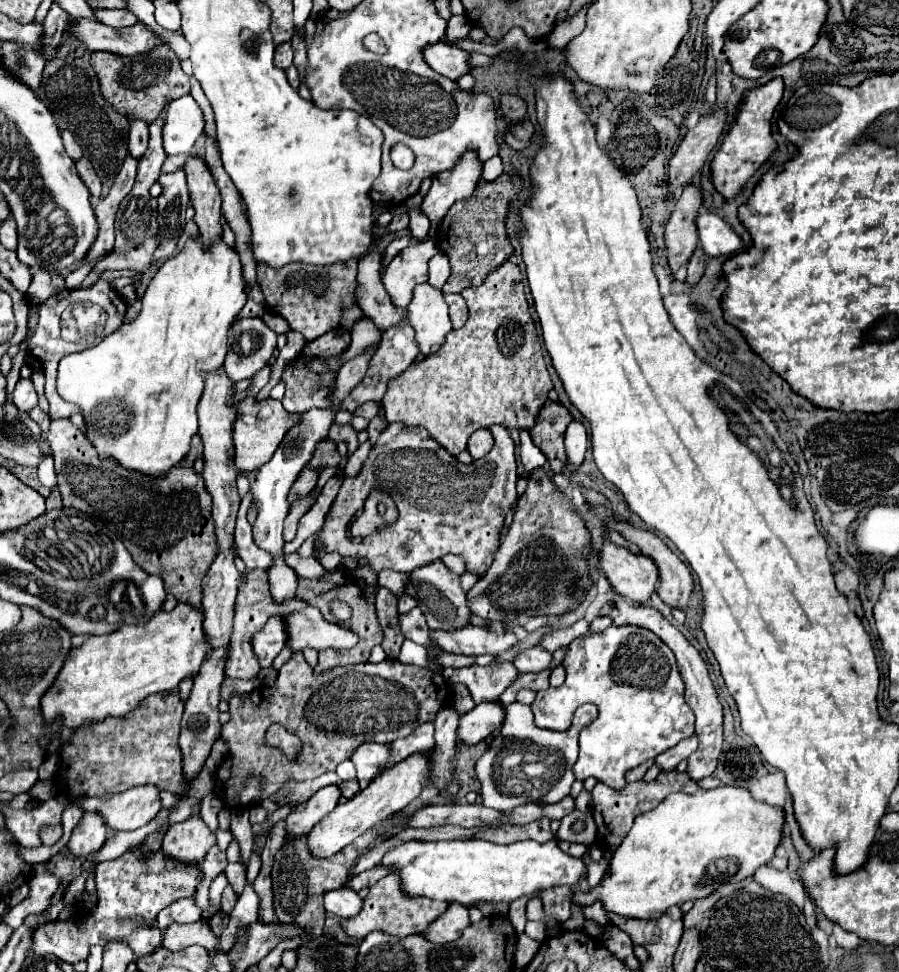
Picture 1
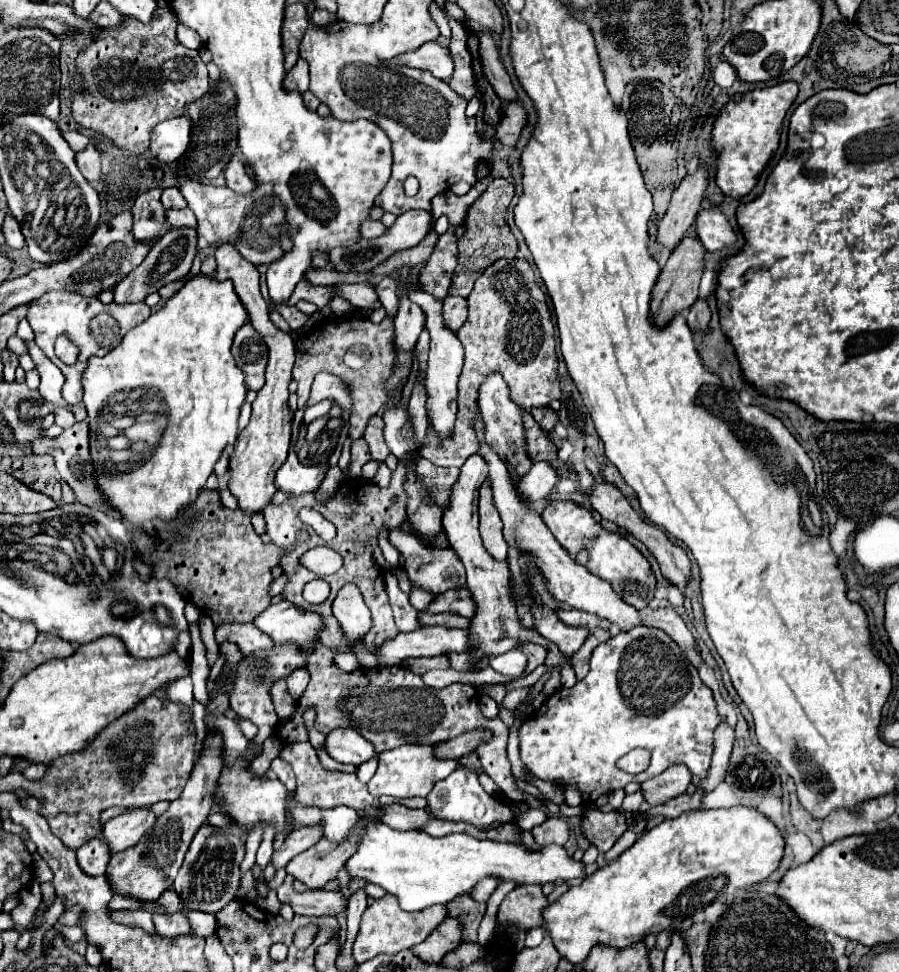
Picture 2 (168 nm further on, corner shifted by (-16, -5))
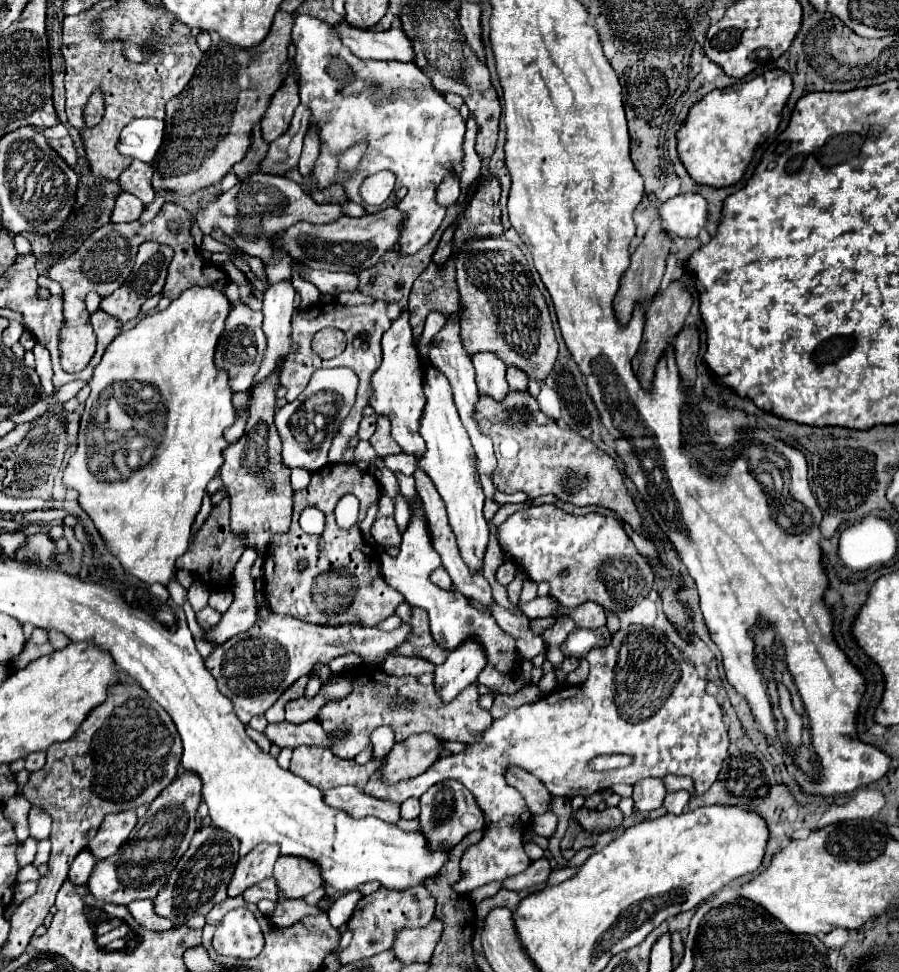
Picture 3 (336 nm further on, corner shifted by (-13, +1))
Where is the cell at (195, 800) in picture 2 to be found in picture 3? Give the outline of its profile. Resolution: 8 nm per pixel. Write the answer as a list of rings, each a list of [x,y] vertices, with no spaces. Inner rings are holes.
[[[183,772],[175,778],[149,806],[147,816],[141,818],[131,838],[117,850],[117,854],[99,860],[89,878],[89,890],[97,900],[113,904],[129,904],[141,898],[155,898],[179,858],[187,852],[189,842],[197,830],[197,808],[201,804],[201,778]]]

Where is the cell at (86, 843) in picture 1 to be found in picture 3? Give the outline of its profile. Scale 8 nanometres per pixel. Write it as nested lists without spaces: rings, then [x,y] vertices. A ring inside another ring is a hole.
[[[81,850],[81,854],[77,854],[77,858],[71,864],[69,870],[69,878],[73,884],[85,884],[89,880],[89,874],[95,866],[97,858],[93,858],[93,854],[89,854],[89,850]]]

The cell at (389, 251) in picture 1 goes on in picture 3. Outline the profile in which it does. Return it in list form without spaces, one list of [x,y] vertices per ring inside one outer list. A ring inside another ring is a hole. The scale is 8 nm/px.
[[[321,368],[315,370],[307,388],[297,400],[279,408],[275,414],[275,426],[283,442],[283,464],[289,468],[305,468],[317,472],[327,466],[327,452],[339,424],[353,408],[357,392],[357,374],[349,368]]]

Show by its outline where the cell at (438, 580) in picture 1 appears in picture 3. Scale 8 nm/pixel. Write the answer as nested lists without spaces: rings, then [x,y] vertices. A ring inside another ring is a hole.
[[[393,516],[375,520],[371,534],[377,540],[377,544],[381,544],[383,548],[391,548],[391,546],[399,548],[401,546],[401,534],[399,534],[399,528],[397,528]]]

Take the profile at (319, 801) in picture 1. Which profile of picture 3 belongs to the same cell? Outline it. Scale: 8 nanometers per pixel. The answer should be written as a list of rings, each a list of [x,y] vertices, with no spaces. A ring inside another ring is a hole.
[[[261,844],[251,850],[245,858],[239,860],[235,874],[229,884],[229,896],[241,894],[245,888],[271,878],[273,876],[273,862],[277,862],[279,850],[273,844]]]

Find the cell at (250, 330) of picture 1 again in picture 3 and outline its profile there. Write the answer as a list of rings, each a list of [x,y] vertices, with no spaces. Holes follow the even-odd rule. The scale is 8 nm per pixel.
[[[241,300],[233,302],[233,310],[227,316],[225,332],[221,334],[219,344],[217,344],[217,352],[215,352],[215,364],[229,372],[233,392],[247,392],[249,390],[249,386],[253,384],[253,378],[257,374],[257,366],[261,364],[261,358],[265,356],[265,334],[261,330],[261,322],[263,322],[261,312],[251,310]]]

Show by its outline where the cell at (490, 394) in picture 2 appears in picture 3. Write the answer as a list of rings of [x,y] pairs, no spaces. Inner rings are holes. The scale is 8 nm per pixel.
[[[479,352],[471,360],[477,372],[479,392],[493,398],[495,402],[501,402],[509,394],[509,384],[505,380],[507,366],[491,352]]]

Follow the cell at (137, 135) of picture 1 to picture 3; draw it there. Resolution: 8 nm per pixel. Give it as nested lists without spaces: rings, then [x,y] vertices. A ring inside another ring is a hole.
[[[253,174],[247,180],[241,180],[231,190],[217,196],[213,202],[199,206],[197,210],[197,224],[203,234],[211,234],[213,230],[221,230],[225,236],[229,236],[235,246],[249,254],[263,260],[269,276],[269,284],[289,280],[289,256],[279,256],[275,250],[275,242],[283,238],[283,232],[291,228],[293,224],[307,220],[311,224],[329,224],[343,216],[343,208],[339,204],[317,204],[311,196],[307,196],[297,182],[285,178],[285,176],[273,176],[273,174]]]

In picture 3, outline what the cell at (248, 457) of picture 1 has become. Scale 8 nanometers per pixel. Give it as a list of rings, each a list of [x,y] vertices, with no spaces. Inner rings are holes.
[[[281,366],[253,390],[253,406],[249,406],[249,420],[243,436],[223,450],[223,466],[219,476],[231,498],[231,530],[247,532],[247,546],[255,546],[259,554],[267,550],[269,536],[275,532],[287,532],[293,514],[293,490],[289,484],[291,470],[281,462],[281,440],[273,426],[277,412],[277,386],[281,378]]]

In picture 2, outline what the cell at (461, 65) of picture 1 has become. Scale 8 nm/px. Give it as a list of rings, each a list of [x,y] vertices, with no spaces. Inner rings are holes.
[[[426,42],[412,52],[404,52],[400,56],[396,56],[394,62],[400,66],[430,70],[440,80],[448,80],[452,76],[452,70],[454,70],[448,48],[440,46],[438,42]]]

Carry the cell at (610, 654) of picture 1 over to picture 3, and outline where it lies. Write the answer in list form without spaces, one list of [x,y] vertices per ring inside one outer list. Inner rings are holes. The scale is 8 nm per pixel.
[[[631,624],[627,628],[619,628],[607,646],[593,648],[587,654],[587,660],[589,660],[589,678],[583,684],[577,686],[561,684],[559,690],[545,694],[537,702],[525,704],[517,710],[511,710],[505,718],[493,720],[483,740],[479,744],[467,746],[463,754],[441,756],[425,774],[419,774],[417,778],[401,780],[393,786],[385,786],[385,782],[381,782],[381,770],[375,770],[375,774],[369,778],[367,786],[363,788],[363,792],[373,798],[403,804],[411,796],[421,798],[421,794],[431,784],[453,778],[475,794],[477,804],[485,812],[485,836],[479,844],[469,846],[461,858],[461,880],[453,886],[453,890],[457,890],[459,894],[467,894],[489,882],[503,882],[505,878],[523,872],[531,864],[521,844],[523,826],[525,826],[523,816],[531,816],[531,812],[525,806],[523,796],[515,788],[507,786],[503,778],[509,766],[519,766],[531,772],[545,784],[545,788],[551,794],[565,796],[565,798],[591,796],[593,792],[607,790],[615,784],[633,786],[637,780],[649,776],[663,778],[667,774],[691,776],[695,782],[695,794],[703,794],[715,782],[729,748],[727,726],[723,722],[723,714],[717,698],[707,694],[705,688],[707,680],[697,678],[695,666],[685,660],[683,652],[673,642],[669,642],[661,632],[645,630],[639,624]],[[601,754],[631,754],[635,756],[635,760],[633,764],[621,770],[595,772],[591,770],[589,764],[593,758]]]

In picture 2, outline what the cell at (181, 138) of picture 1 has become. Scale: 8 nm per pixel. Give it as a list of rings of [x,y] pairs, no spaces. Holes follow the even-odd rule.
[[[186,116],[170,118],[156,124],[150,132],[150,154],[162,164],[170,164],[184,156],[190,140],[190,126]]]

